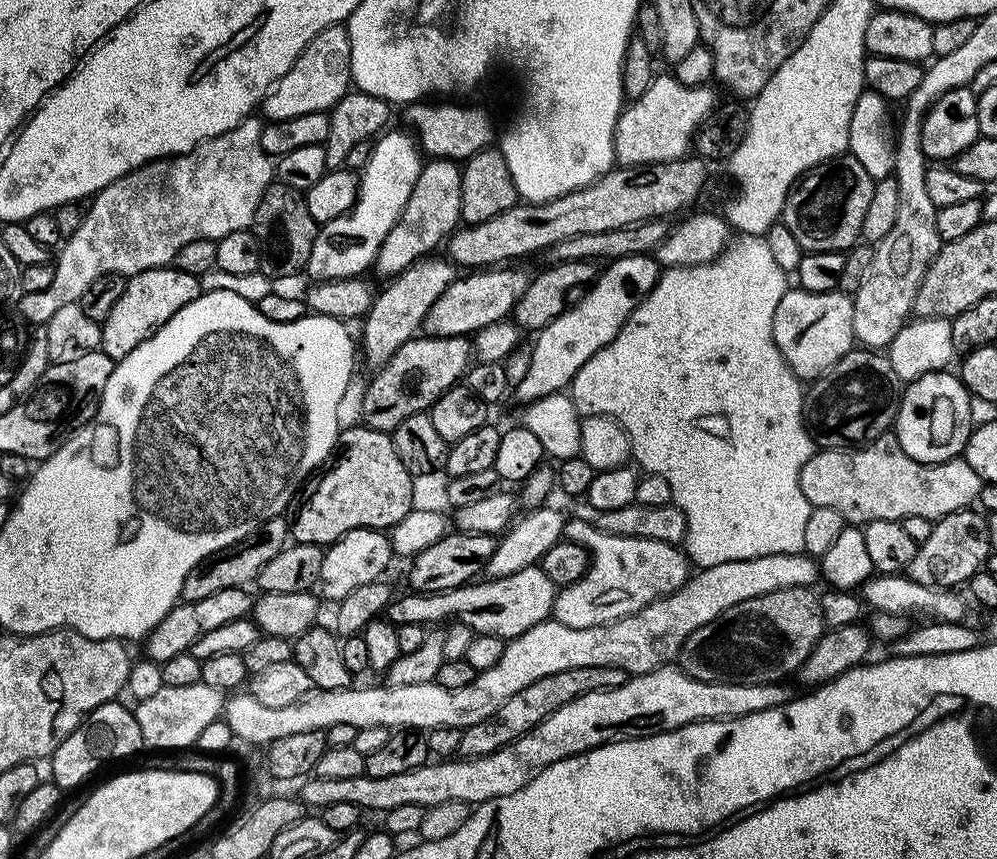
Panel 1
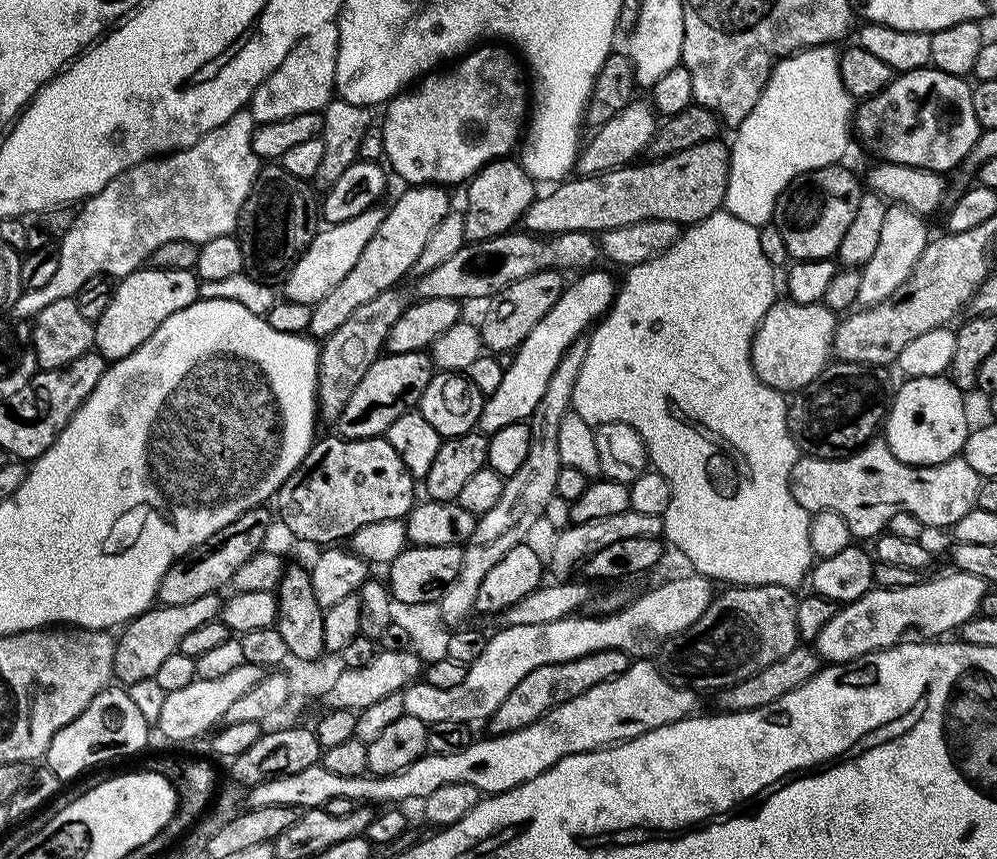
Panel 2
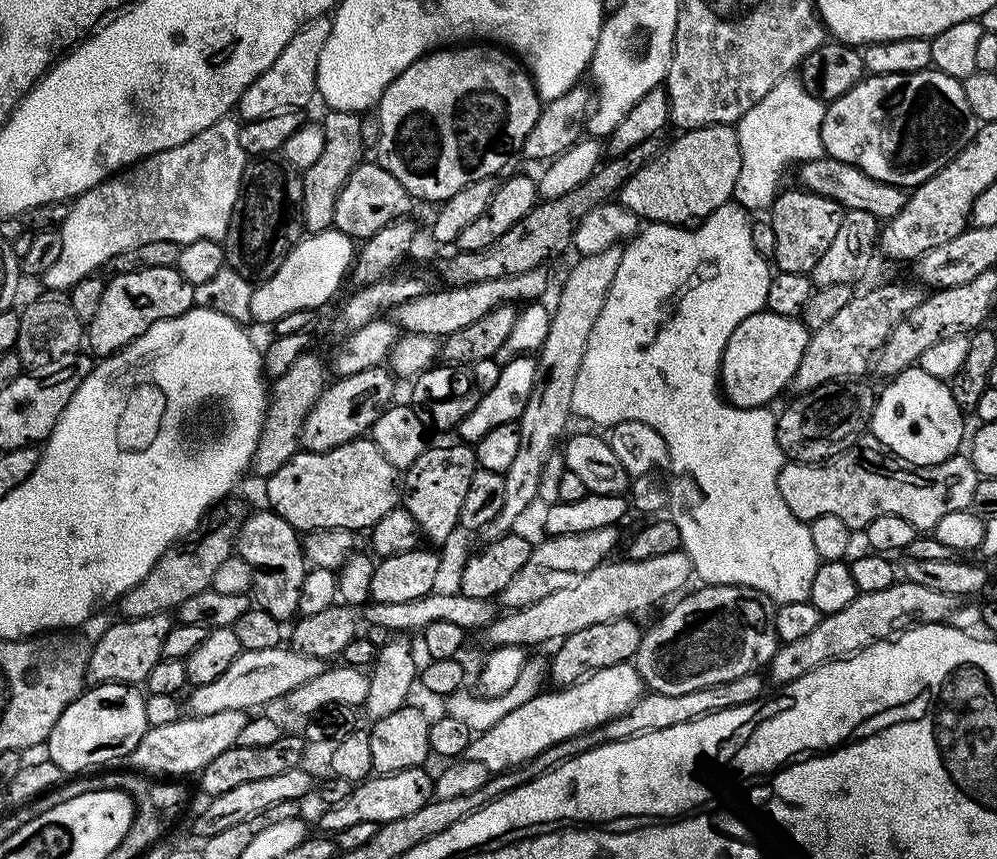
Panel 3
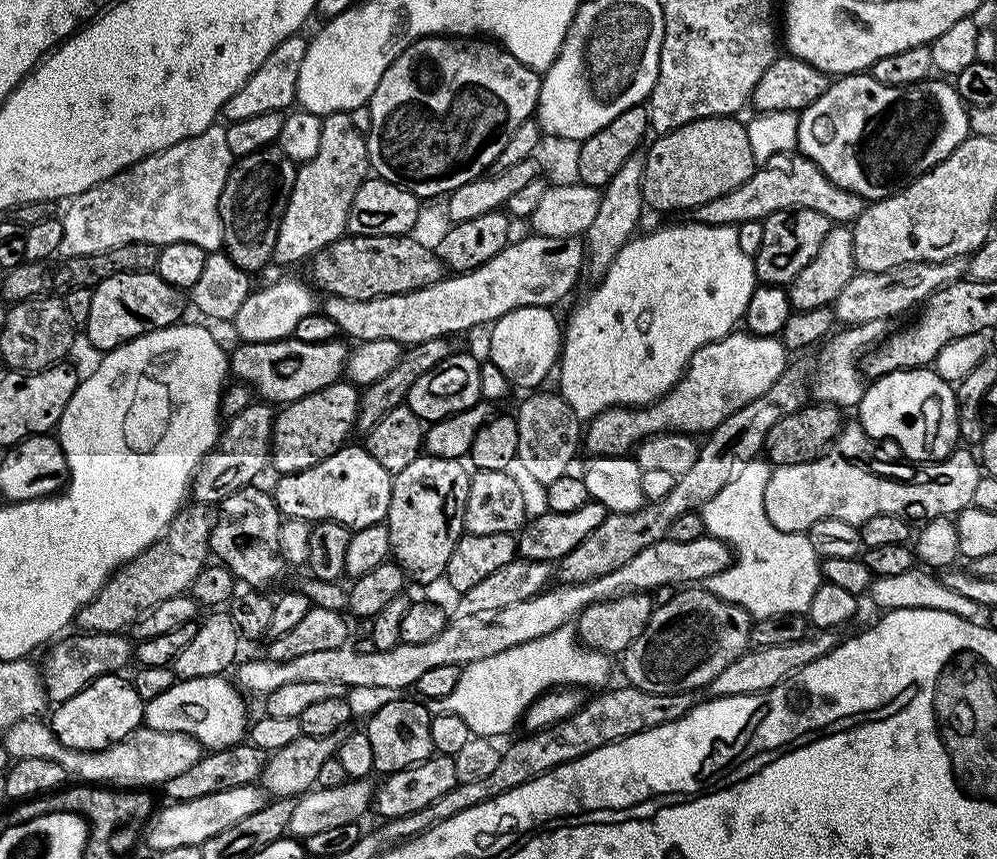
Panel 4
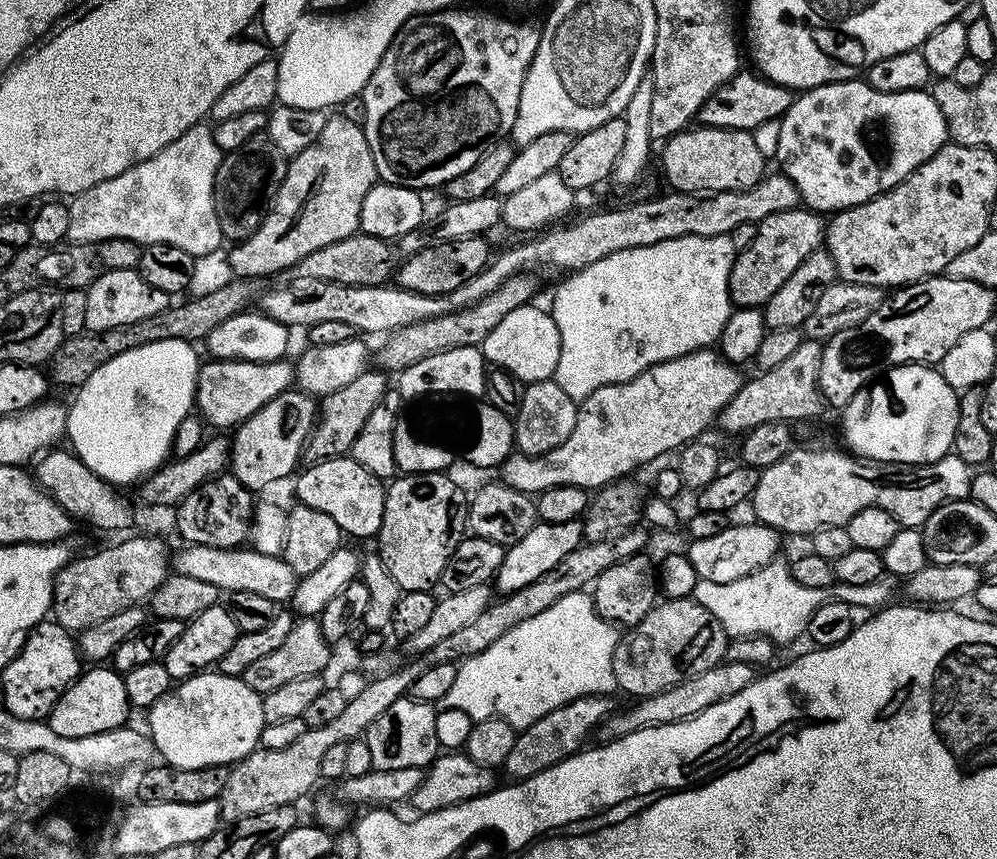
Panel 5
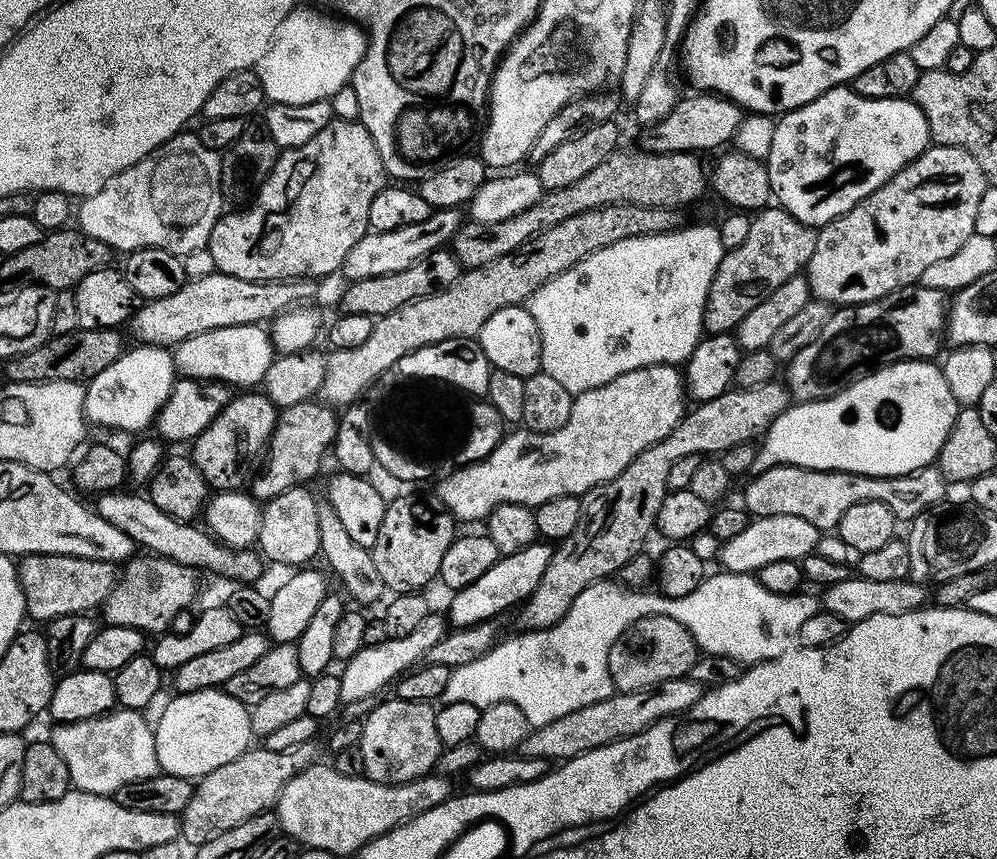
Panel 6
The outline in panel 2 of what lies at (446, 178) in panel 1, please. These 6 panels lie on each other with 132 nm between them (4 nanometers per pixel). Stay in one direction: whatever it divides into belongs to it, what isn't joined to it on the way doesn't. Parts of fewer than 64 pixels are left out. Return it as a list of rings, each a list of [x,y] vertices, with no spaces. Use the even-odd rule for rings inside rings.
[[[418,184],[403,190],[405,192],[393,202],[392,209],[389,207],[385,211],[378,230],[374,230],[370,242],[366,242],[362,254],[358,254],[358,262],[354,262],[354,267],[346,273],[346,278],[342,278],[342,282],[338,282],[334,290],[330,290],[317,304],[312,305],[307,335],[323,338],[334,334],[334,330],[344,325],[350,319],[350,314],[358,310],[358,306],[371,302],[386,290],[396,288],[399,280],[412,272],[414,262],[418,262],[422,249],[430,239],[430,233],[450,211],[449,189],[439,184]]]

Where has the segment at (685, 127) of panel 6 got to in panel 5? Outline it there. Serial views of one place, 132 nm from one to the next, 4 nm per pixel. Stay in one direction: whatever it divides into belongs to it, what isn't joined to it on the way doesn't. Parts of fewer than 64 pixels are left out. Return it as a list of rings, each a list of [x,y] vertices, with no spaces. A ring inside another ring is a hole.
[[[741,70],[730,77],[700,108],[698,120],[706,128],[725,128],[753,133],[764,122],[779,120],[790,110],[794,99],[793,89],[775,84],[755,70]]]

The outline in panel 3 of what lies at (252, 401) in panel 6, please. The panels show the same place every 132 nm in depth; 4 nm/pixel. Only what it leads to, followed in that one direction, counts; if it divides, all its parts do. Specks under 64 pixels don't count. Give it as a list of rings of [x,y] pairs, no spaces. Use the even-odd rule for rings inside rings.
[[[387,367],[362,370],[359,374],[341,376],[333,381],[333,384],[331,381],[325,387],[300,431],[300,447],[303,451],[325,452],[349,444],[351,440],[361,439],[394,403],[392,395],[396,392],[397,381]]]

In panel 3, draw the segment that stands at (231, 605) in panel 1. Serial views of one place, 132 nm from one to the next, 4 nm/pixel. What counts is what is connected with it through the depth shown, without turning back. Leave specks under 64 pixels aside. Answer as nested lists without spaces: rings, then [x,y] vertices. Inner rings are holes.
[[[159,612],[137,620],[121,619],[121,624],[112,624],[100,636],[100,641],[92,644],[92,653],[88,663],[87,683],[131,684],[140,686],[147,681],[150,670],[164,655],[166,636],[170,634],[174,623],[173,617],[166,612]]]

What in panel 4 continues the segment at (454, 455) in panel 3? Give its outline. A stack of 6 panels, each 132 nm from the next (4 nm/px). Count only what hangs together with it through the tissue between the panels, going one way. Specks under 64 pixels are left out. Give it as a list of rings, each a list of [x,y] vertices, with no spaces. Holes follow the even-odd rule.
[[[422,454],[414,458],[406,470],[397,472],[392,477],[390,510],[386,521],[390,534],[390,556],[409,581],[417,580],[420,584],[432,584],[436,579],[439,581],[446,570],[446,562],[450,562],[450,554],[454,554],[454,546],[458,546],[460,537],[465,535],[464,515],[470,472],[466,464],[464,469],[464,464],[463,459]]]

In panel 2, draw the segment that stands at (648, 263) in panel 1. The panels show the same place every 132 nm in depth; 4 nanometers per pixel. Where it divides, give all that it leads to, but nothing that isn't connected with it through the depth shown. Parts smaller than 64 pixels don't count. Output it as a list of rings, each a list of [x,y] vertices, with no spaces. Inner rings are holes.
[[[581,271],[577,275],[580,277],[565,287],[558,302],[550,306],[546,318],[542,318],[542,322],[538,322],[538,326],[534,326],[534,330],[526,334],[520,347],[515,349],[511,357],[513,360],[507,361],[498,390],[494,390],[494,394],[490,394],[484,401],[479,431],[491,434],[502,430],[502,426],[527,421],[532,415],[534,406],[542,402],[542,394],[546,394],[546,386],[550,383],[550,374],[554,374],[558,362],[562,362],[562,354],[566,354],[568,347],[575,340],[581,339],[597,321],[607,316],[609,308],[616,301],[618,280],[608,272],[596,271]]]

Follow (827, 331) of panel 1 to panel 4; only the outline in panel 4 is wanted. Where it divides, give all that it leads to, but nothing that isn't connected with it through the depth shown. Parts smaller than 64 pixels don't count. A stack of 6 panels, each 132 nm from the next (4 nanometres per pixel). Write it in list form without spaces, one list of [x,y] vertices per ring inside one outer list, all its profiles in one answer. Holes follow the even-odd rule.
[[[733,330],[720,340],[702,346],[690,358],[679,382],[665,396],[652,404],[608,408],[587,421],[583,429],[582,448],[589,457],[625,456],[641,440],[663,432],[707,434],[713,432],[734,410],[746,402],[762,398],[790,363],[790,353],[774,336],[753,336],[747,330]]]

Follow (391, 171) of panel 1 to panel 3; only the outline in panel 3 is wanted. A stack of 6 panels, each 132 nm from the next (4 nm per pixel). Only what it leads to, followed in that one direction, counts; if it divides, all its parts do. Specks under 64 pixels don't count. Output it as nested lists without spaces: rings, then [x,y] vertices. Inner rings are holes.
[[[335,230],[314,232],[305,235],[290,250],[286,262],[282,262],[282,266],[278,266],[276,273],[268,280],[259,281],[259,283],[253,287],[252,298],[250,300],[253,321],[255,321],[257,325],[260,323],[275,326],[282,318],[286,318],[286,314],[317,310],[316,308],[322,307],[323,304],[339,290],[340,283],[343,282],[344,276],[346,280],[353,264],[354,241],[351,236],[347,236]]]

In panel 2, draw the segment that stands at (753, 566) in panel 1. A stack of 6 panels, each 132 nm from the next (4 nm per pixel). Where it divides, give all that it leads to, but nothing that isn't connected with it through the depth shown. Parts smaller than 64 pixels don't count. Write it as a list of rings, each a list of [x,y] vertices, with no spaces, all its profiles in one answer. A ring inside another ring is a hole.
[[[687,574],[664,580],[653,588],[636,596],[632,604],[609,611],[608,616],[584,616],[573,614],[558,622],[542,622],[542,626],[504,626],[484,642],[482,654],[467,665],[468,673],[458,686],[450,690],[438,690],[423,682],[408,685],[402,695],[405,713],[422,718],[424,724],[434,722],[462,722],[471,725],[472,720],[487,721],[502,706],[502,702],[538,666],[550,666],[550,662],[568,662],[598,650],[622,650],[629,658],[652,658],[664,643],[681,636],[710,606],[714,595],[713,581],[707,576]]]

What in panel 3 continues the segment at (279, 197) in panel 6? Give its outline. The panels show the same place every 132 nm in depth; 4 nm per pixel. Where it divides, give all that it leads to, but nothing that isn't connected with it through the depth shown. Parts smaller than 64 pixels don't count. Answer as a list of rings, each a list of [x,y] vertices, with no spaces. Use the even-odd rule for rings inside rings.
[[[325,111],[322,117],[326,142],[322,145],[322,154],[314,161],[314,166],[303,169],[304,177],[304,226],[309,233],[326,232],[333,227],[334,206],[338,206],[338,194],[350,178],[350,174],[361,163],[362,126],[360,116],[354,112]]]

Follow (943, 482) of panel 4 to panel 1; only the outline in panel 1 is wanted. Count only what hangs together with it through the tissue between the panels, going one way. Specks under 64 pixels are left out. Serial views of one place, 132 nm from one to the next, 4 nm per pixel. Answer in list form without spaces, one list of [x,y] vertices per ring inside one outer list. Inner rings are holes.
[[[895,434],[879,436],[877,440],[865,443],[863,446],[813,451],[806,466],[802,466],[800,475],[802,494],[806,494],[806,498],[814,508],[826,506],[830,510],[838,510],[844,521],[852,526],[863,526],[875,520],[903,522],[908,516],[926,518],[935,522],[946,514],[954,514],[958,510],[975,505],[980,495],[981,483],[974,466],[967,464],[963,458],[943,460],[941,464],[923,464],[910,458],[910,454],[902,450]]]

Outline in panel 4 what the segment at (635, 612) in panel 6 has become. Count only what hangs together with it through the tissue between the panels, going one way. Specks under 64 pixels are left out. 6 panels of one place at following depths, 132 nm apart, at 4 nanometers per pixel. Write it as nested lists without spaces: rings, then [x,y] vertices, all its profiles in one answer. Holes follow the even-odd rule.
[[[757,458],[729,482],[702,509],[704,530],[707,535],[727,544],[734,553],[734,559],[727,568],[718,574],[702,581],[704,591],[714,594],[718,599],[737,604],[747,610],[748,615],[761,620],[771,616],[798,616],[807,613],[810,598],[814,598],[814,590],[822,582],[822,561],[814,554],[814,546],[810,546],[810,538],[803,532],[783,532],[766,518],[766,482],[770,482],[773,465],[767,459]],[[561,626],[522,646],[502,650],[502,654],[494,654],[494,658],[482,658],[473,664],[463,665],[458,686],[454,686],[446,698],[427,701],[428,710],[433,714],[458,714],[473,736],[497,738],[506,735],[515,724],[519,725],[529,706],[557,686],[596,690],[607,685],[608,675],[612,672],[612,664],[608,660],[611,659],[605,653],[585,648],[571,627]]]

